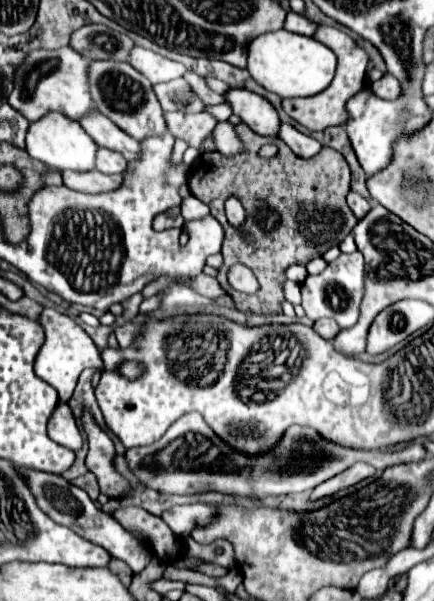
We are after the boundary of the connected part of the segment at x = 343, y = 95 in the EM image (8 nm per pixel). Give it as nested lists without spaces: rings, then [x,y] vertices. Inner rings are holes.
[[[320,24],[314,32],[314,38],[322,44],[326,44],[338,58],[338,68],[336,68],[336,76],[332,80],[332,84],[316,96],[310,98],[290,98],[290,100],[282,100],[282,108],[284,112],[294,118],[296,122],[300,122],[302,126],[306,126],[308,130],[324,130],[328,126],[340,126],[346,122],[348,114],[346,114],[346,100],[352,98],[352,94],[356,94],[358,90],[362,90],[364,86],[364,78],[366,78],[366,68],[368,68],[368,54],[342,30]]]

